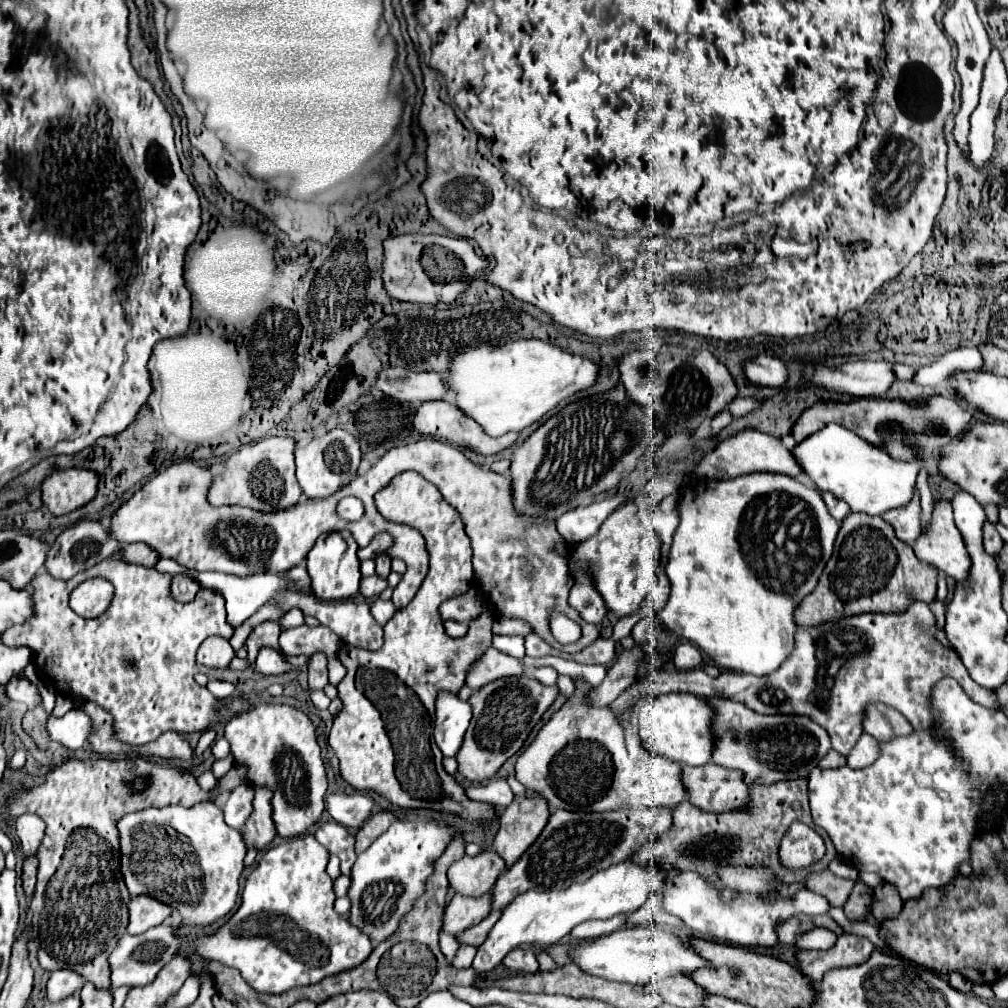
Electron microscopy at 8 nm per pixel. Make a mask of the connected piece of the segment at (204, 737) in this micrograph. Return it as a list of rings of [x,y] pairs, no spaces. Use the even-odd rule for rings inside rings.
[[[209,728],[202,732],[198,744],[194,749],[194,754],[196,757],[201,756],[202,753],[214,742],[215,738],[216,732],[213,728]]]

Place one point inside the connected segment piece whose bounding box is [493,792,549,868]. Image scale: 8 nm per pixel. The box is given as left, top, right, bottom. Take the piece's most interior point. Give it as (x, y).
(519, 829)

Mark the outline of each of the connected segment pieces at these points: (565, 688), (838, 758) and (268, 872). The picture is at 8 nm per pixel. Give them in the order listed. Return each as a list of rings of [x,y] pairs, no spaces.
[[[559,676],[557,688],[559,688],[559,694],[563,694],[565,698],[571,698],[575,692],[575,682],[569,676]]]
[[[829,750],[827,752],[827,756],[819,762],[819,766],[821,768],[839,768],[839,766],[845,766],[845,756],[841,756],[841,754],[837,754],[835,750]]]
[[[313,834],[295,836],[291,842],[281,842],[265,850],[245,882],[239,910],[213,936],[195,940],[197,954],[237,968],[243,980],[259,994],[283,994],[291,988],[311,986],[327,976],[335,976],[363,964],[373,952],[373,944],[367,934],[351,926],[345,916],[339,916],[333,910],[335,892],[333,880],[325,874],[327,860],[327,848],[321,846]]]

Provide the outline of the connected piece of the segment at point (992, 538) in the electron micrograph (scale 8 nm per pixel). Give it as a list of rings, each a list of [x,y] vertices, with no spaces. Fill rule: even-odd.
[[[985,522],[985,526],[983,526],[983,544],[985,544],[987,554],[991,554],[991,556],[995,556],[1003,546],[1003,540],[1001,540],[999,532],[989,522]]]

